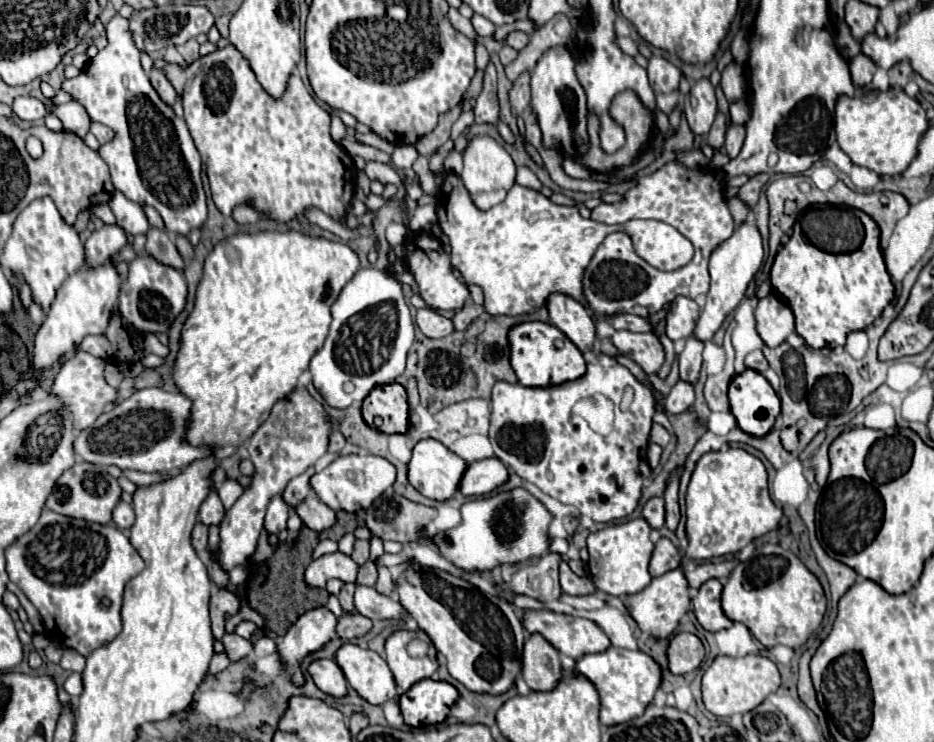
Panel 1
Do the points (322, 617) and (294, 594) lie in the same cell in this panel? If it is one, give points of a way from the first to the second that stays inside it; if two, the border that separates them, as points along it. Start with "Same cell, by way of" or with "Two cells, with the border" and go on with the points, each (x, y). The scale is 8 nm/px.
Two cells, with the border (280, 638), (286, 635), (292, 624), (304, 612), (309, 612), (320, 606), (326, 606)

